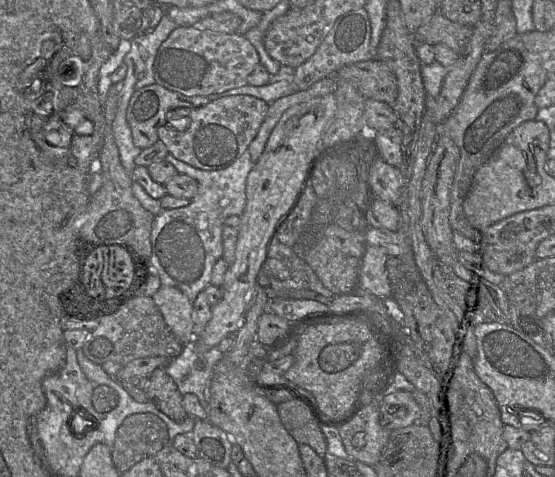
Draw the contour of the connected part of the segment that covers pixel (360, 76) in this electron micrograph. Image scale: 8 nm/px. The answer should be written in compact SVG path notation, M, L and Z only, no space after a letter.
M379 58L351 63L337 70L338 80L353 84L365 97L392 106L398 94L397 80Z

